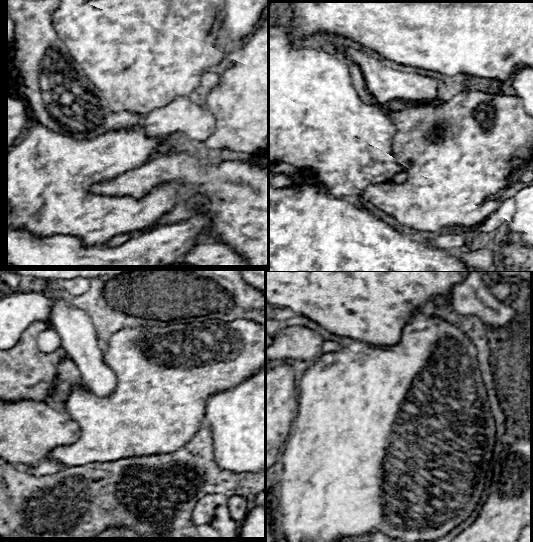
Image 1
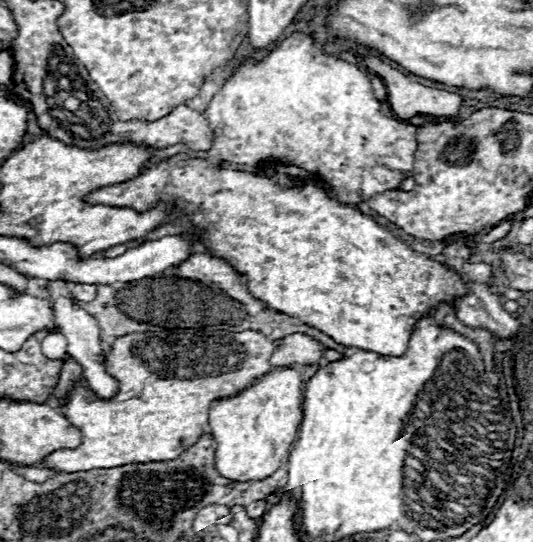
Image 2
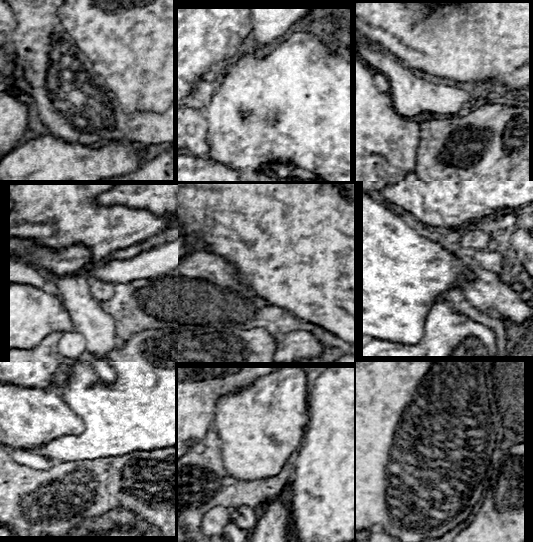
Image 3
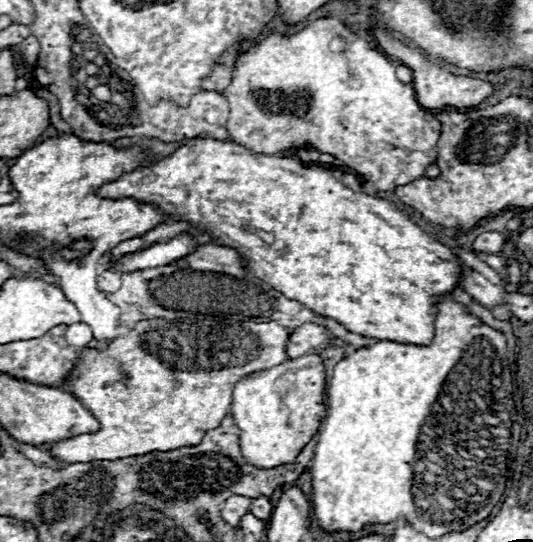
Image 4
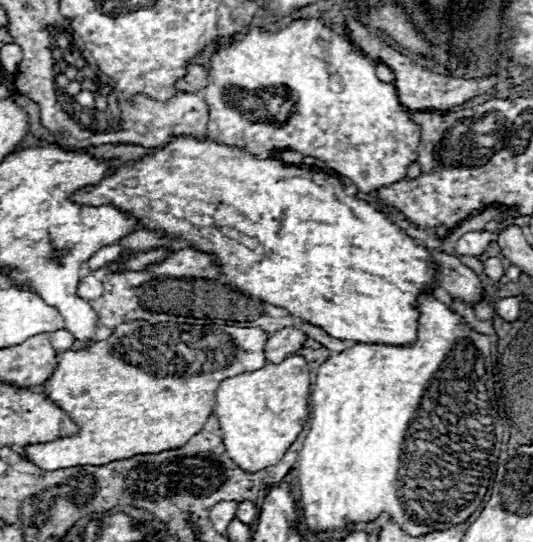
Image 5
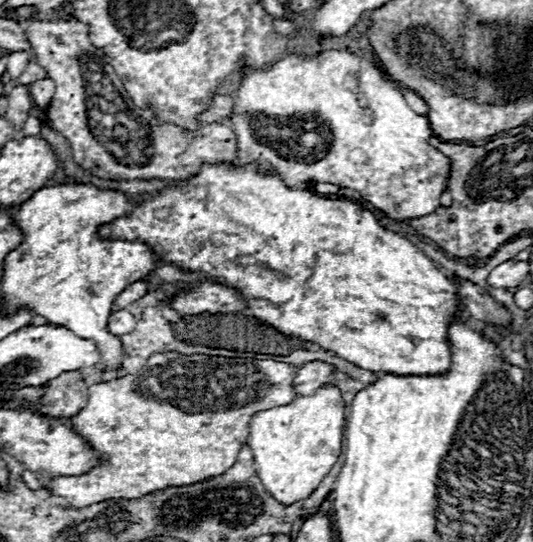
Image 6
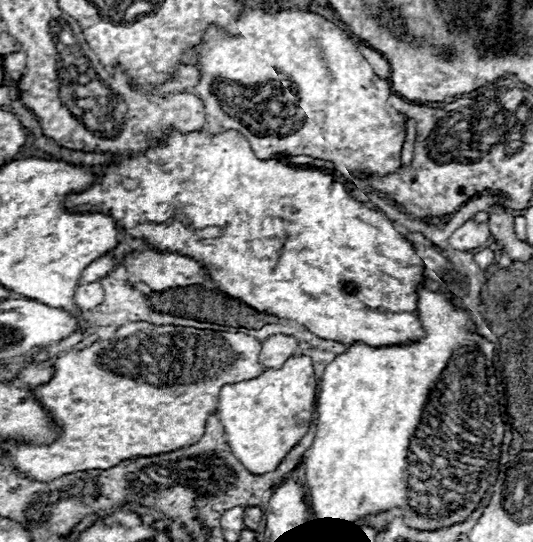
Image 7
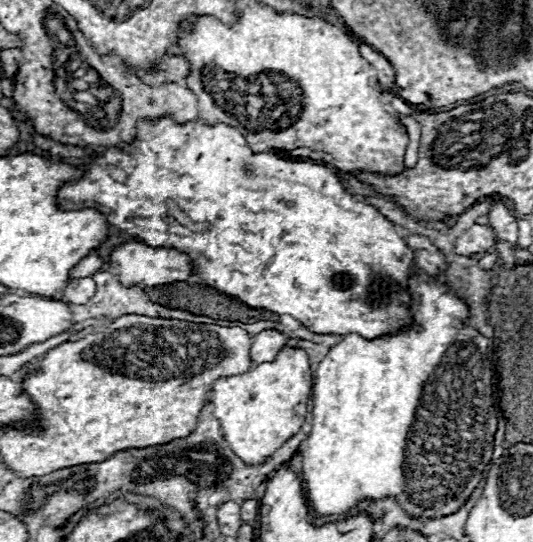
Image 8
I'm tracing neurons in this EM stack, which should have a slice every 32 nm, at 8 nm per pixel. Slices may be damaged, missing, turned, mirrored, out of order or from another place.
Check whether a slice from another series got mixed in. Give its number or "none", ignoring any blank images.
none

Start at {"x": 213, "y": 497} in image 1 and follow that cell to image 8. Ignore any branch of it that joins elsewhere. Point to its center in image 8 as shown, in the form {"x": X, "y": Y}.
{"x": 228, "y": 515}

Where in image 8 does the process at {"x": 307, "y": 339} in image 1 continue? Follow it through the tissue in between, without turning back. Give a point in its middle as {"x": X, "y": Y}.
{"x": 266, "y": 345}

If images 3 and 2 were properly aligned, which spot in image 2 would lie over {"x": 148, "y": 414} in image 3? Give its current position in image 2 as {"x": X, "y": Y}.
{"x": 142, "y": 425}

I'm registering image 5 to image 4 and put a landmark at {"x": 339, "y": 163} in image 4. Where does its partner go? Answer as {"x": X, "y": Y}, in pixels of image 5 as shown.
{"x": 321, "y": 167}

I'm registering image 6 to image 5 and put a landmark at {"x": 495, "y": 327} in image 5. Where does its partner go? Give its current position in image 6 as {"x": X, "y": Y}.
{"x": 529, "y": 359}

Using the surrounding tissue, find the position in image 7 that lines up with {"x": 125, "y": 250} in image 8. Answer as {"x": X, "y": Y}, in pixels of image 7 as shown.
{"x": 130, "y": 256}

